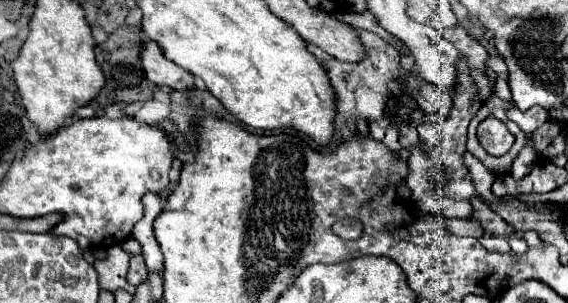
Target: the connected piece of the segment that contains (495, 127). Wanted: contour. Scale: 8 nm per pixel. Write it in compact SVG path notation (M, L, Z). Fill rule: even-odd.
M487 117L479 125L477 137L479 137L481 145L487 149L487 153L491 153L491 155L505 155L511 149L511 145L515 143L515 137L509 133L505 123L495 117Z

